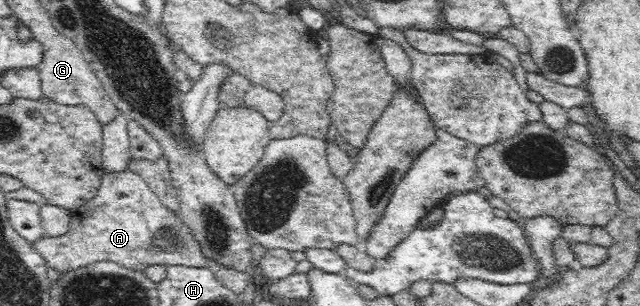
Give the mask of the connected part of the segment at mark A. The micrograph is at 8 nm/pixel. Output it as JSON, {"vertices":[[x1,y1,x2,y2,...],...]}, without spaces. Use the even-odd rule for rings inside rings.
{"vertices":[[130,170,100,176,95,193,77,210,71,210,67,233,41,239,33,247,47,267,61,274,103,261,138,272,153,264,200,268,209,267,213,262,203,253,190,228,184,225,180,211,171,211,147,183]]}

